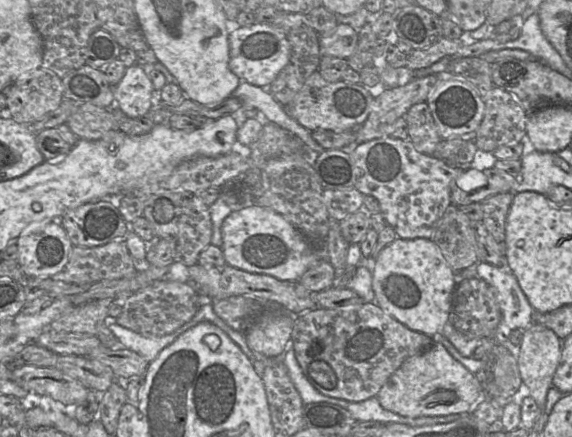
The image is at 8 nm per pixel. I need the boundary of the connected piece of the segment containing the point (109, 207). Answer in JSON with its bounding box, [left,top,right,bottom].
[60,196,129,247]

